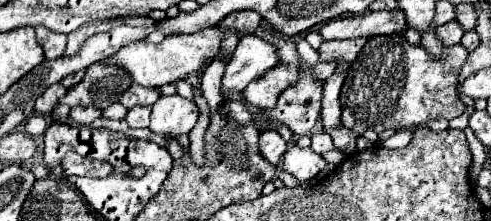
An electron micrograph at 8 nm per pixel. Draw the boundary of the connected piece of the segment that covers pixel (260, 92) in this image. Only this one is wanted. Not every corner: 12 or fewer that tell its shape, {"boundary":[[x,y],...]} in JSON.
{"boundary":[[276,32],[254,34],[278,48],[282,60],[242,92],[260,110],[274,108],[278,96],[298,80],[298,50]]}

